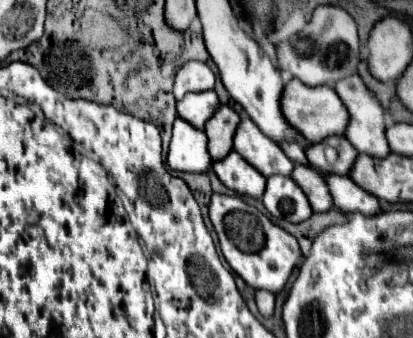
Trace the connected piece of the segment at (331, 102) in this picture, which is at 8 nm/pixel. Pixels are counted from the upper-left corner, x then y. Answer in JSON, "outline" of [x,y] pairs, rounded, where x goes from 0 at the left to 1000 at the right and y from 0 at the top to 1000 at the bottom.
{"outline":[[[707,231],[688,260],[683,320],[688,320],[692,355],[702,355],[702,367],[712,379],[726,379],[726,391],[736,391],[736,402],[746,402],[751,426],[770,426],[794,402],[833,402],[843,361],[847,361],[847,337],[809,260],[741,254],[736,243],[726,243],[717,231]]]}

